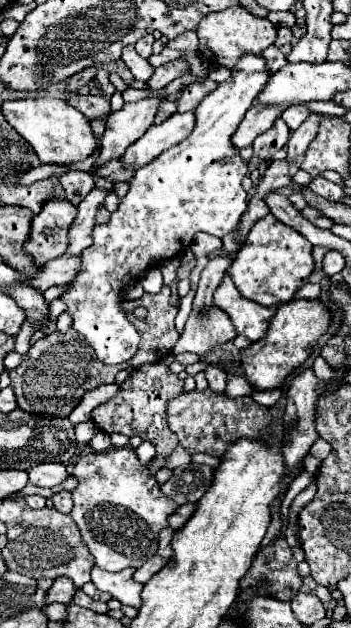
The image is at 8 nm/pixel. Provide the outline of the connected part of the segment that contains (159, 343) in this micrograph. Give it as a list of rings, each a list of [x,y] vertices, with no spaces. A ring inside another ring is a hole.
[[[164,285],[158,293],[150,295],[144,293],[136,301],[124,301],[126,311],[134,311],[138,305],[148,309],[148,317],[144,323],[134,323],[136,331],[140,333],[140,351],[128,361],[128,369],[136,369],[142,363],[154,363],[162,361],[176,345],[178,331],[174,327],[174,317],[178,313],[178,307],[172,305],[172,289]],[[152,349],[152,351],[142,351]]]

